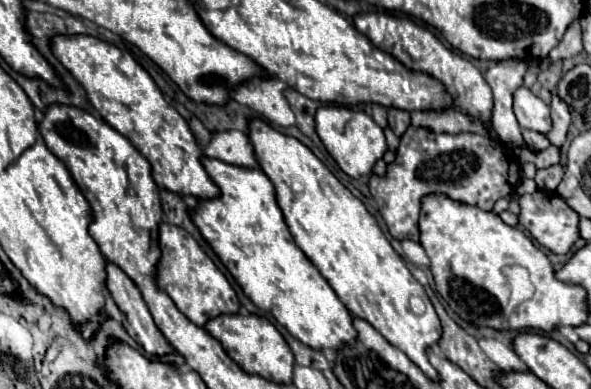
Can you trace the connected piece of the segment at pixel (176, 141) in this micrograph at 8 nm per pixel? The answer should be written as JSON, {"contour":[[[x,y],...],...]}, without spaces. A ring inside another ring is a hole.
{"contour":[[[59,35],[53,39],[53,55],[85,87],[91,105],[101,113],[101,117],[127,137],[151,163],[153,179],[161,189],[177,195],[191,195],[203,201],[219,197],[219,187],[203,169],[203,151],[197,145],[187,121],[163,99],[163,93],[151,75],[127,51],[89,35]]]}

